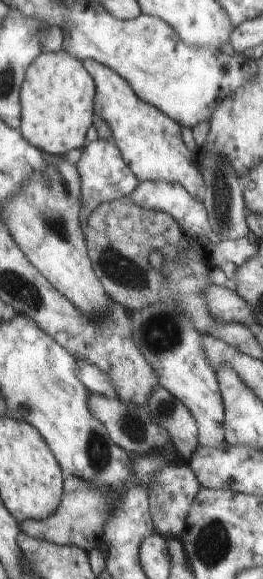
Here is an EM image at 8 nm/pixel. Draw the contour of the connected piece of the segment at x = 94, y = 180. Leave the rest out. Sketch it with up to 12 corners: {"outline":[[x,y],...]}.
{"outline":[[110,140],[86,144],[76,170],[78,224],[102,202],[130,196],[140,182]]}

